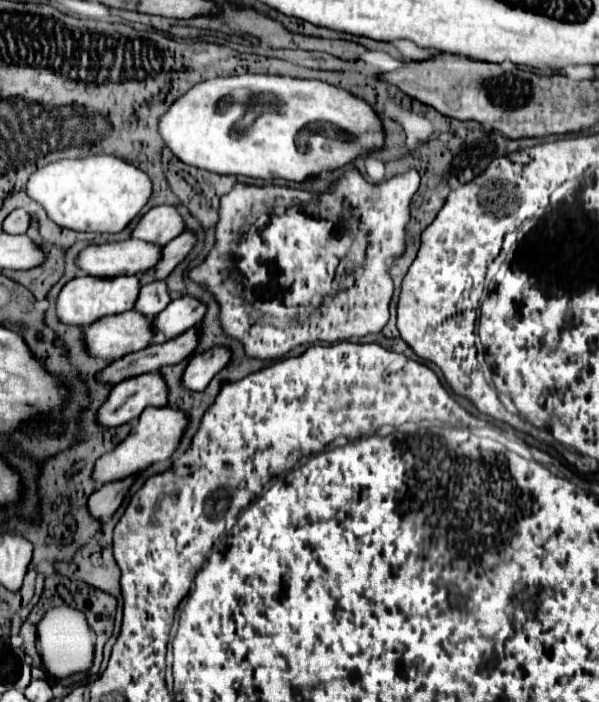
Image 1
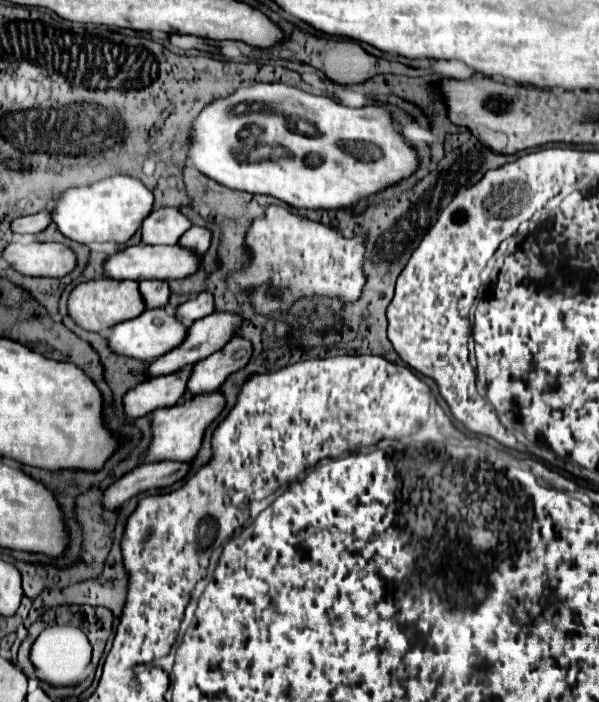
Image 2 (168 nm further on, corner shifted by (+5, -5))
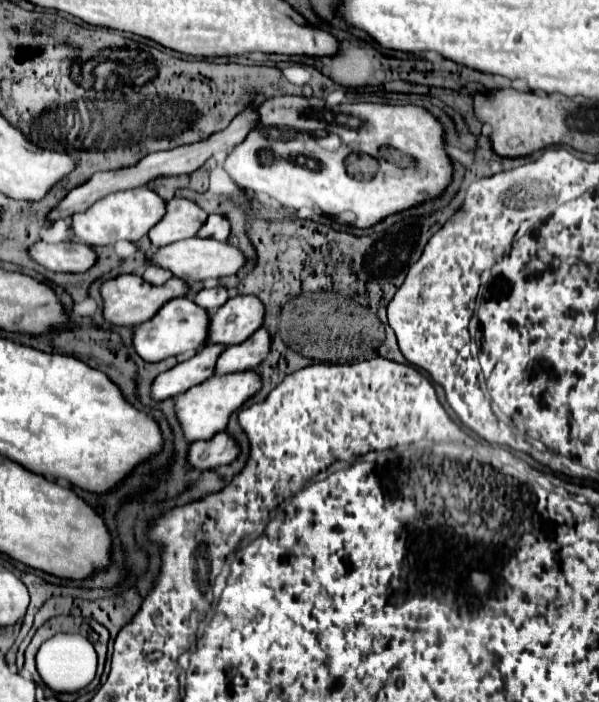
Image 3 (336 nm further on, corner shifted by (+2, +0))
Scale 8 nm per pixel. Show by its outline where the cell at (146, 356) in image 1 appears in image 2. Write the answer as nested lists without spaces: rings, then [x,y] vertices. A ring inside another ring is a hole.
[[[213,312],[207,318],[201,318],[197,322],[193,322],[193,326],[187,332],[187,338],[181,346],[177,346],[175,350],[167,352],[165,356],[157,358],[155,362],[149,364],[149,374],[151,376],[161,376],[161,374],[173,374],[185,366],[193,366],[199,360],[205,360],[207,356],[211,356],[213,352],[217,352],[219,348],[223,348],[239,330],[241,326],[241,316],[239,314],[231,314],[231,312]]]

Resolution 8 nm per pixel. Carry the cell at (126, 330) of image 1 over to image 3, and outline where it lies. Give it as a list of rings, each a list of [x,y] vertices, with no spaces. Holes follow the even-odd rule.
[[[176,297],[170,299],[166,305],[162,305],[162,309],[158,309],[158,313],[152,319],[134,327],[132,343],[136,353],[144,361],[162,361],[166,357],[174,357],[186,351],[202,349],[206,341],[206,329],[208,329],[208,311],[198,307],[188,297]]]

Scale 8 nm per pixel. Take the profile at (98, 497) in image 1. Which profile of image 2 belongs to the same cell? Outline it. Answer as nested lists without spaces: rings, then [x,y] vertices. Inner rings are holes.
[[[163,460],[155,464],[143,464],[135,468],[133,472],[125,474],[121,480],[117,480],[113,486],[107,488],[103,504],[107,508],[119,508],[129,498],[151,490],[151,488],[167,488],[181,478],[187,476],[191,470],[189,462],[175,462],[175,460]]]

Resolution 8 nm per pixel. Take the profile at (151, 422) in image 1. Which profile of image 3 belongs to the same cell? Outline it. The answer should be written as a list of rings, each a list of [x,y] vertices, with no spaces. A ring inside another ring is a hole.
[[[254,371],[230,373],[230,375],[214,375],[212,379],[200,383],[200,385],[194,385],[186,393],[178,395],[176,401],[174,401],[174,411],[176,411],[178,423],[182,427],[184,439],[188,443],[206,441],[212,435],[224,431],[232,411],[236,411],[248,397],[252,397],[260,389],[258,381],[260,381],[260,377]]]

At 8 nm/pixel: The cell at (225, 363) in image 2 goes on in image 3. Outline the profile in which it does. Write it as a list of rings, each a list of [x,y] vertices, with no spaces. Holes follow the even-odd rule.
[[[266,329],[254,331],[244,343],[226,347],[216,363],[216,375],[228,375],[228,373],[240,373],[254,369],[270,349],[270,337]]]

